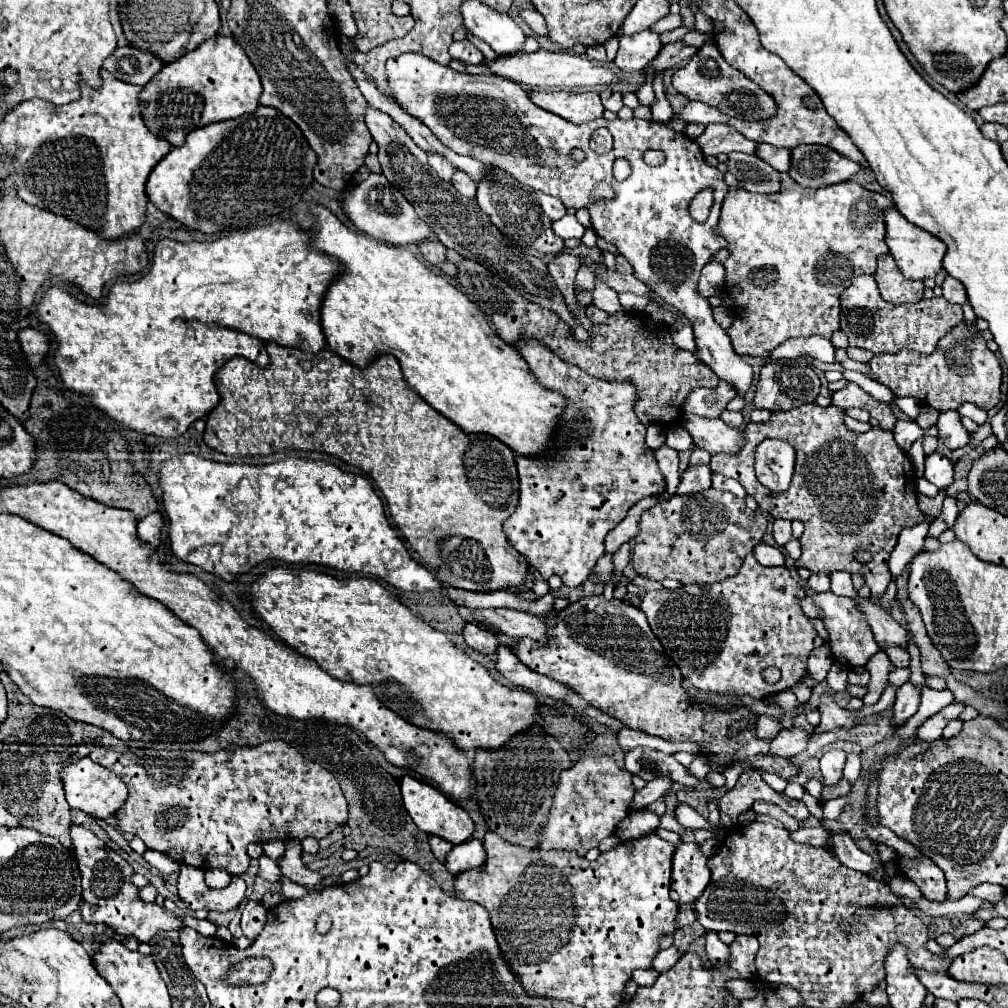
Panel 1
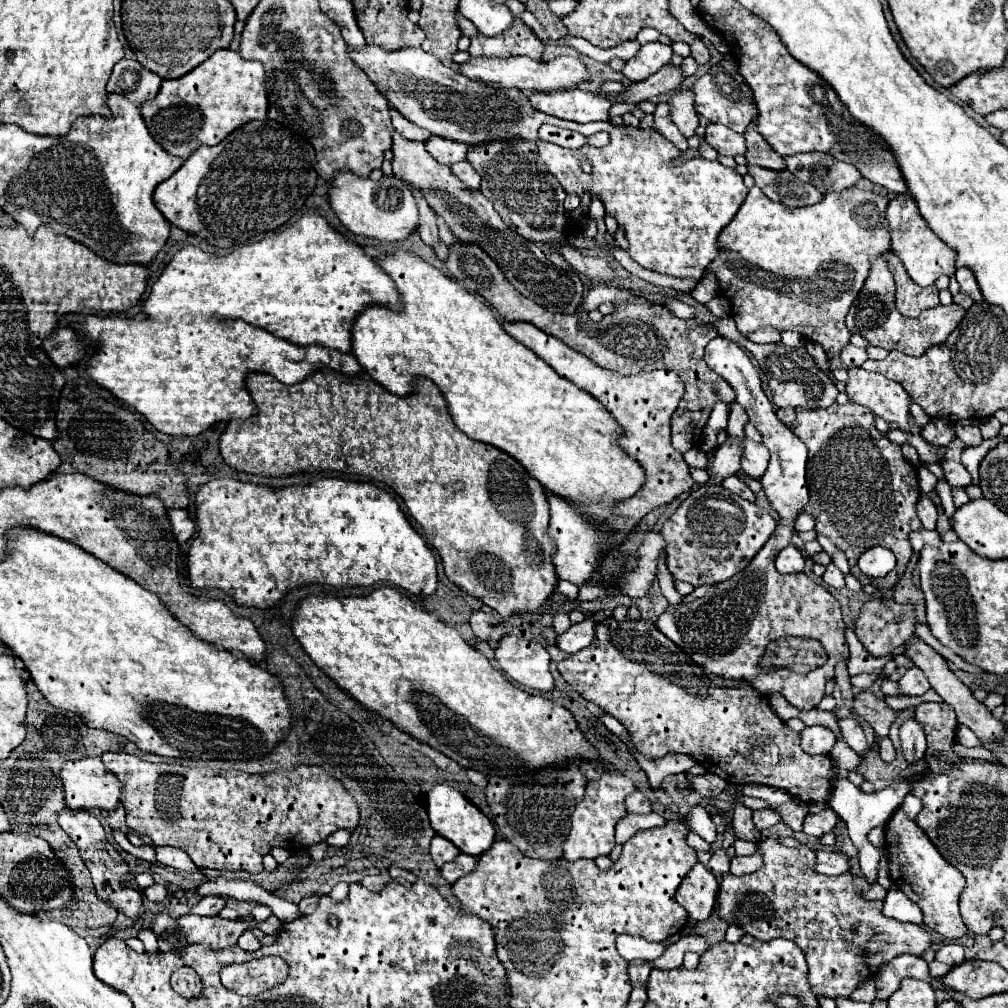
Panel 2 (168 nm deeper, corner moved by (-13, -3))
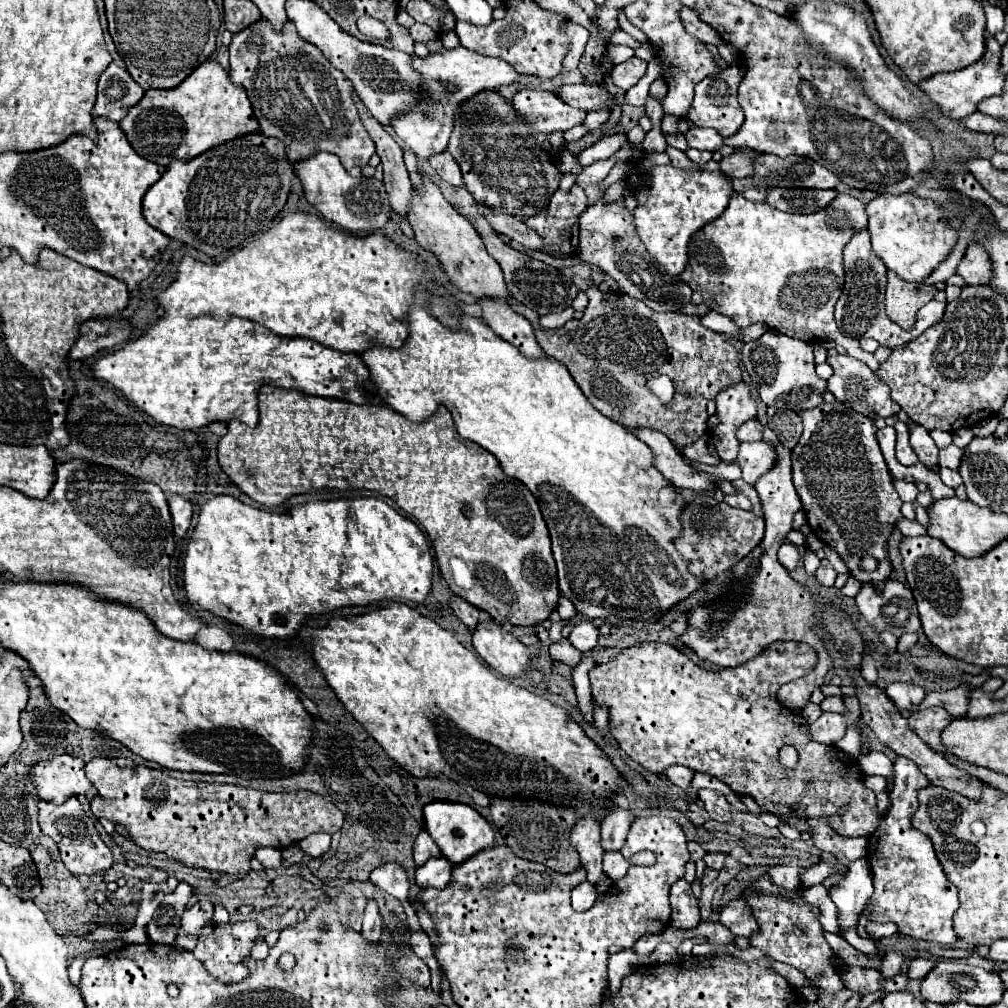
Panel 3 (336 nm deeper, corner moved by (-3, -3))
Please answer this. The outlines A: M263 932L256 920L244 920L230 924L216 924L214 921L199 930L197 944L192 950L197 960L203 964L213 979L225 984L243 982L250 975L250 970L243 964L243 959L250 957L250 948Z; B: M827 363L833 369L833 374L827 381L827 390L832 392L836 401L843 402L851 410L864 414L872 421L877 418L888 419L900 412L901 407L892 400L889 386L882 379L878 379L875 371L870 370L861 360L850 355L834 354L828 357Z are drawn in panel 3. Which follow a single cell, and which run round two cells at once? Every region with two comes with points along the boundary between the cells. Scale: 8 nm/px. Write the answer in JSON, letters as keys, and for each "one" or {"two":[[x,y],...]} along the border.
{"A":"one","B":"one"}

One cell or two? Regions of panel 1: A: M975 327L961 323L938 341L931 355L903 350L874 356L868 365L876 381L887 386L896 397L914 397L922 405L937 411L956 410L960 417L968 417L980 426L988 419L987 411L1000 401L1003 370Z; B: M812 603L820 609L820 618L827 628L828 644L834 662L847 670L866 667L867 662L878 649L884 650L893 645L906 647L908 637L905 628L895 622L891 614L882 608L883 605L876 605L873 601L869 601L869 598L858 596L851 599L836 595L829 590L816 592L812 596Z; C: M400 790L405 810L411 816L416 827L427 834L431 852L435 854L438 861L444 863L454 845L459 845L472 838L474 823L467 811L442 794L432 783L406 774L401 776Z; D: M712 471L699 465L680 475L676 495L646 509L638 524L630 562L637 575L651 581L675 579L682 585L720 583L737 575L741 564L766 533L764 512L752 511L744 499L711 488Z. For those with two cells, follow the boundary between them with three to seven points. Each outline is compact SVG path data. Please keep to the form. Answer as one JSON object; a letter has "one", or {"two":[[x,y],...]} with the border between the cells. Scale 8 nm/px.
{"A":{"two":[[955,409],[964,401],[967,401],[973,402],[986,411]]},"B":{"two":[[852,599],[869,625],[879,648]]},"C":{"two":[[428,836],[431,834],[441,836],[453,845]]},"D":{"two":[[710,488],[694,494],[676,494]]}}

